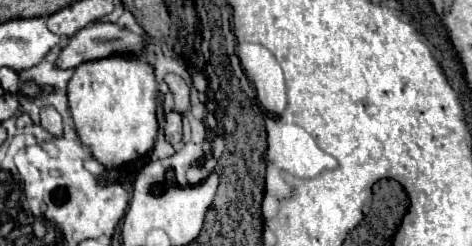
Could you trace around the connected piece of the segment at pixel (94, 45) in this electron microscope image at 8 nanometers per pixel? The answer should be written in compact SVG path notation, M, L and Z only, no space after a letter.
M93 22L79 30L61 50L55 66L61 70L77 68L81 62L111 56L115 52L141 54L143 38L109 22Z

